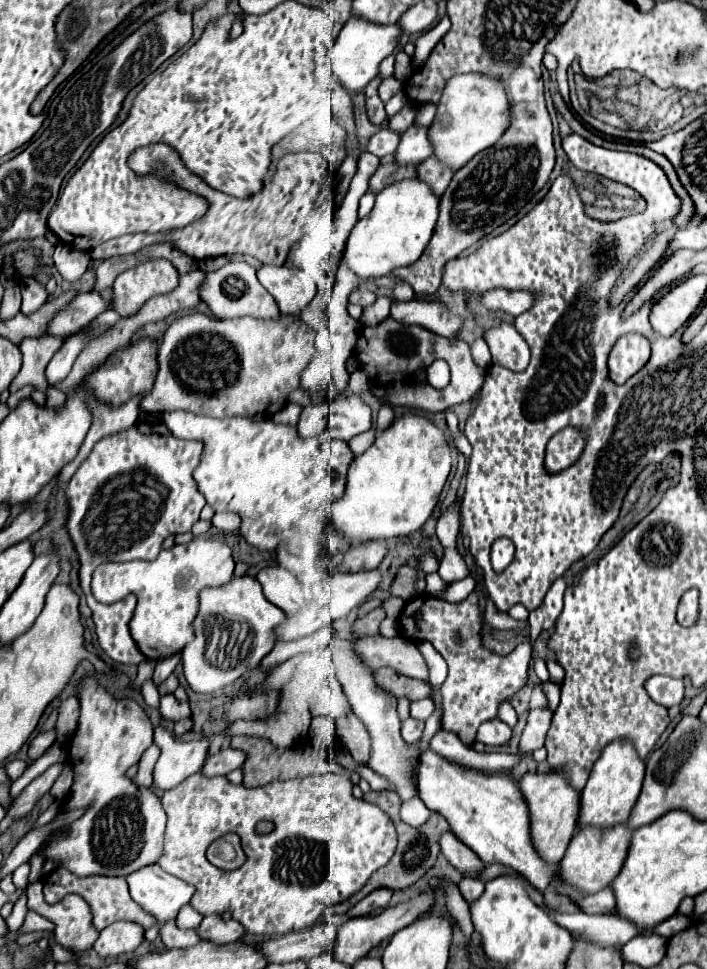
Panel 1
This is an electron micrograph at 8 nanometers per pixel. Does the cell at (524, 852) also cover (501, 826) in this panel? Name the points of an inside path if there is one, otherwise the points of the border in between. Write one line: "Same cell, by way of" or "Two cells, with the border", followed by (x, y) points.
Same cell, by way of (518, 836)

